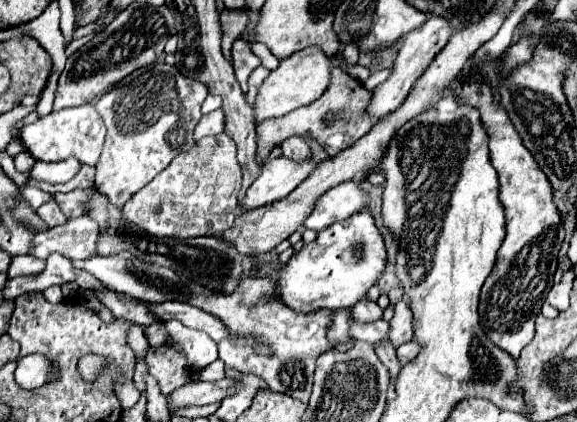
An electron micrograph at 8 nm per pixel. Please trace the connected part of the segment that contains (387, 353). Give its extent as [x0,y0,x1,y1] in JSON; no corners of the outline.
[374,343,402,381]

